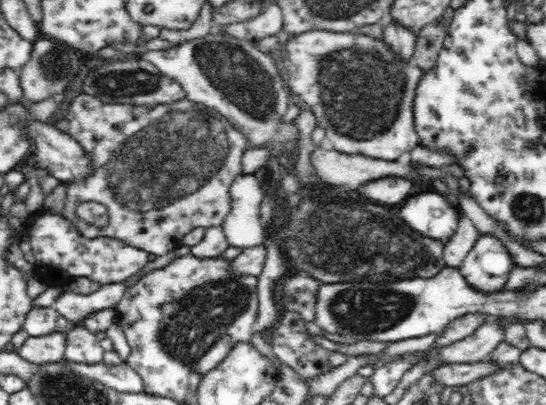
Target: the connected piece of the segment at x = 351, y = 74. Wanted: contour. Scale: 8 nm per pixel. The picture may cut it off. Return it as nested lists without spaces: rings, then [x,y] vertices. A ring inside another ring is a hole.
[[[307,30],[306,33],[295,34],[294,39],[288,39],[284,43],[288,52],[288,60],[283,65],[282,71],[290,94],[296,94],[304,102],[305,107],[312,107],[317,125],[325,129],[325,143],[345,154],[362,154],[374,159],[396,161],[404,154],[408,155],[415,147],[418,147],[418,134],[414,125],[413,100],[416,97],[416,89],[425,76],[422,69],[413,65],[412,61],[406,62],[401,55],[392,50],[382,39],[370,37],[369,34],[356,34],[352,32],[334,33],[332,30]]]

